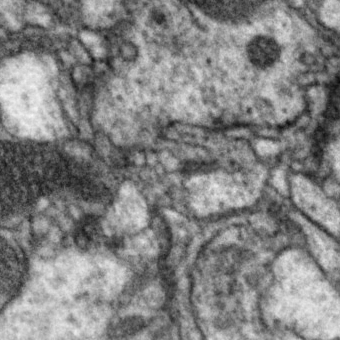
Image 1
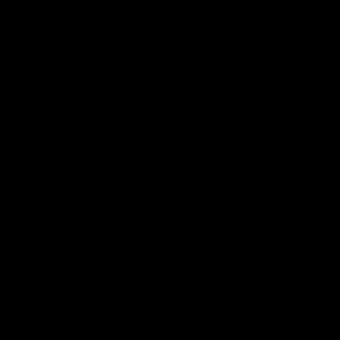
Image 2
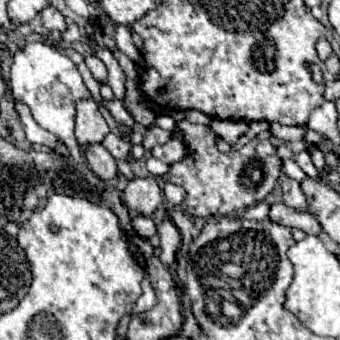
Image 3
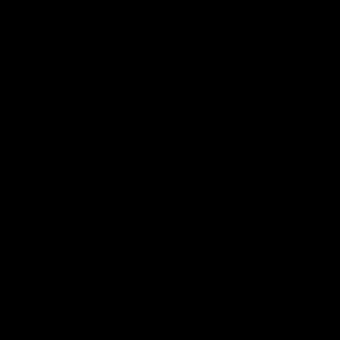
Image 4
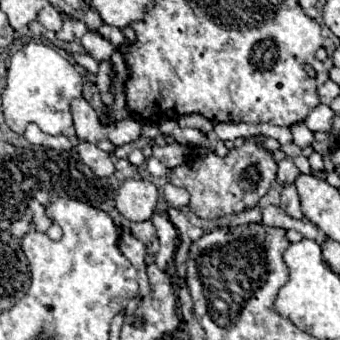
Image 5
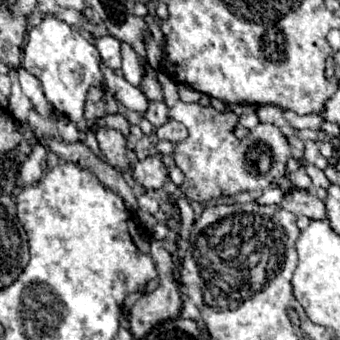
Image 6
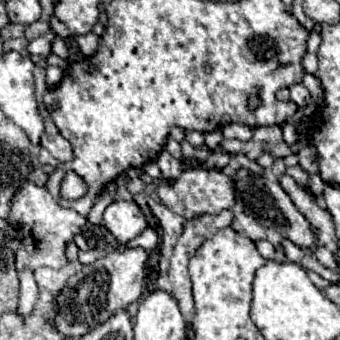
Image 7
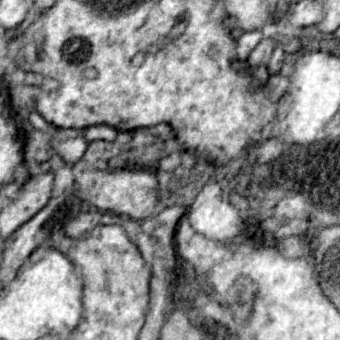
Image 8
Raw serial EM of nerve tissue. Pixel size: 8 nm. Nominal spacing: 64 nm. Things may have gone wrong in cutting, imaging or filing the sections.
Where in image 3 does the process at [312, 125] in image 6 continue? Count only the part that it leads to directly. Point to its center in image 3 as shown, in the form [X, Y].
[284, 133]

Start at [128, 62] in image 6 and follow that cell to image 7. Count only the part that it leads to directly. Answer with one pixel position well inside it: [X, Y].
[89, 43]

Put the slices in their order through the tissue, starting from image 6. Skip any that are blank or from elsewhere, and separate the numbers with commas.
6, 3, 5, 1, 8, 7

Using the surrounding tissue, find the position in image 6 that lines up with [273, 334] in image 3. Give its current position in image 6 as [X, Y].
[269, 323]

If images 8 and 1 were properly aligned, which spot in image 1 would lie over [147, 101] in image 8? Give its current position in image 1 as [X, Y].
[192, 101]

